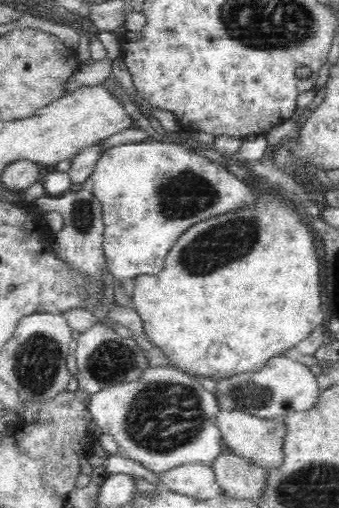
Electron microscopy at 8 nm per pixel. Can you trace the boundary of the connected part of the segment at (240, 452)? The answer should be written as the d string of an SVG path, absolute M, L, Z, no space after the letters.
M220 409L216 421L225 448L237 454L238 457L249 459L254 465L263 469L283 465L283 441L286 435L284 419L264 419L242 410Z

